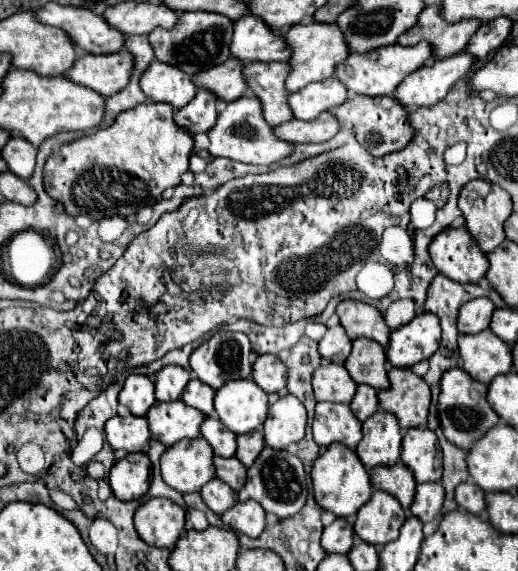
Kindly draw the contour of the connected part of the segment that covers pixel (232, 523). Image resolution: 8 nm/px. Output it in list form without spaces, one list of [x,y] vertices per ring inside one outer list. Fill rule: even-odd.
[[[254,500],[238,502],[222,514],[222,522],[234,532],[242,532],[250,538],[258,538],[264,530],[264,510]]]

